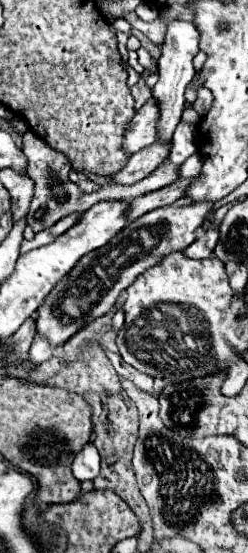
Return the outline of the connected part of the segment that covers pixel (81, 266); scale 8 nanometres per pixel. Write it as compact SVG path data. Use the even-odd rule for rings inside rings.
M204 201L184 207L160 207L134 219L108 245L84 255L76 267L52 289L50 297L46 297L38 309L38 333L44 335L52 345L62 345L88 323L90 309L94 309L94 319L112 311L120 293L128 289L128 285L140 273L158 265L166 255L184 251L196 239L196 231L212 209L214 203Z

